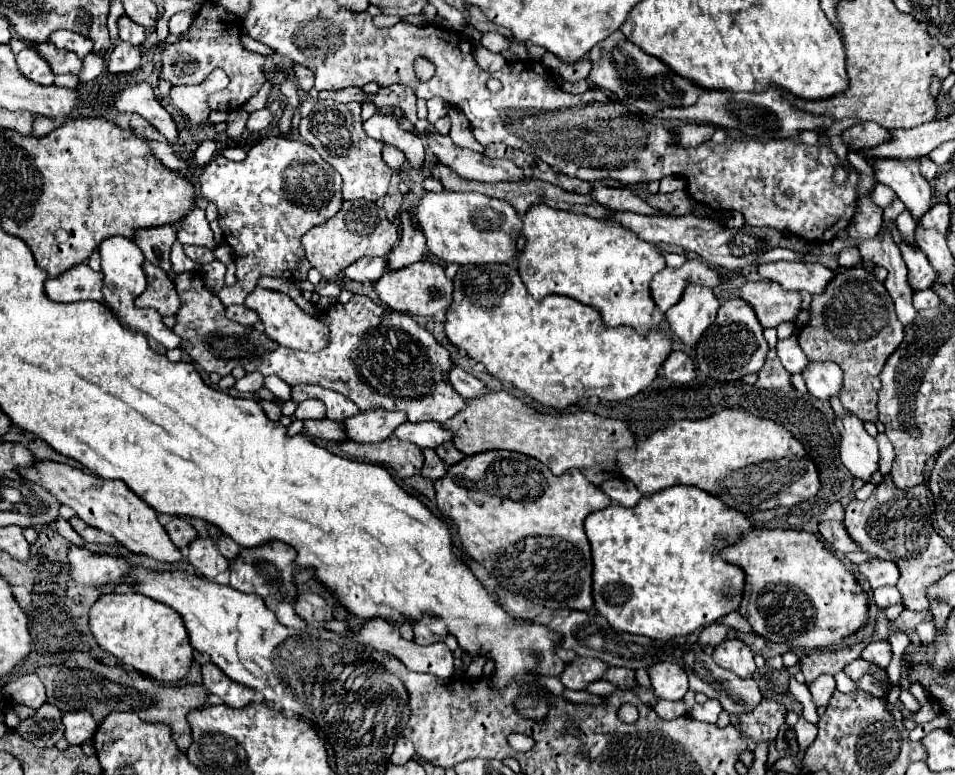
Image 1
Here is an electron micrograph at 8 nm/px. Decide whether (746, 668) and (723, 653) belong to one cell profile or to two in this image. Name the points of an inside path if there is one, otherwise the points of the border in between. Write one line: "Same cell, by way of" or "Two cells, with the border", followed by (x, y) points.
Same cell, by way of (734, 662)

